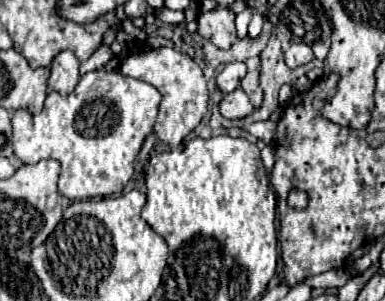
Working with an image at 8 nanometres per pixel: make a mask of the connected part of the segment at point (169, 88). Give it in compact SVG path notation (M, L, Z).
M173 48L133 52L121 64L121 74L143 80L159 90L161 104L159 104L159 116L153 126L153 132L169 148L179 146L185 140L185 136L199 126L201 118L207 112L207 84L205 84L201 68L189 56Z

